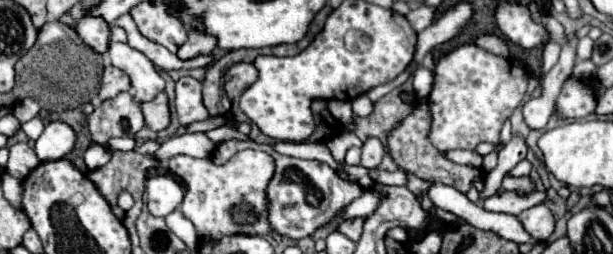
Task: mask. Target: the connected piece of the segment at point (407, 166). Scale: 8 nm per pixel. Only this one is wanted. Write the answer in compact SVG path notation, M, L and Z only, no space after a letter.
M422 102L388 136L388 148L390 148L390 154L392 154L394 162L398 164L398 168L402 168L408 174L416 174L418 178L428 180L428 182L442 182L446 186L456 186L456 190L460 190L460 192L468 192L470 182L484 182L484 172L482 170L472 168L472 166L458 166L450 160L446 160L442 156L442 152L438 152L432 146L432 142L428 138L428 132L430 132L430 110L428 110L428 104Z

